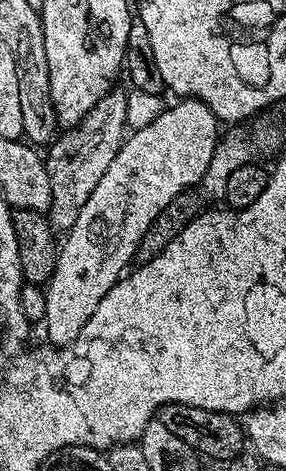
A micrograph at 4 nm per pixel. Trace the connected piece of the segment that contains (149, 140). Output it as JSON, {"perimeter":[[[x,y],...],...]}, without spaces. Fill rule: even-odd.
{"perimeter":[[[180,98],[146,128],[132,130],[125,137],[118,156],[102,172],[102,180],[56,251],[56,267],[43,287],[46,312],[42,326],[48,329],[49,343],[67,344],[76,339],[86,328],[86,320],[94,316],[94,308],[102,304],[102,296],[133,265],[139,242],[154,218],[180,193],[201,185],[218,141],[216,126],[218,120],[206,104],[196,98]]]}

